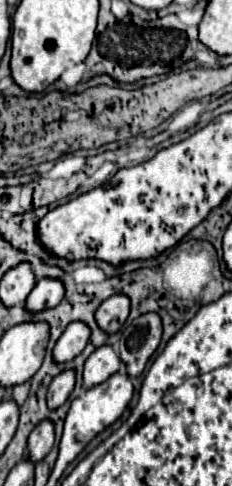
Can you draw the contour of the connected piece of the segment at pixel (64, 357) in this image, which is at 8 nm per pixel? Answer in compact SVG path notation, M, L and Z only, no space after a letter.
M82 322L68 324L64 334L60 336L60 340L54 346L54 360L68 362L68 360L76 358L86 348L88 340L90 340L90 326L88 324L82 324Z

